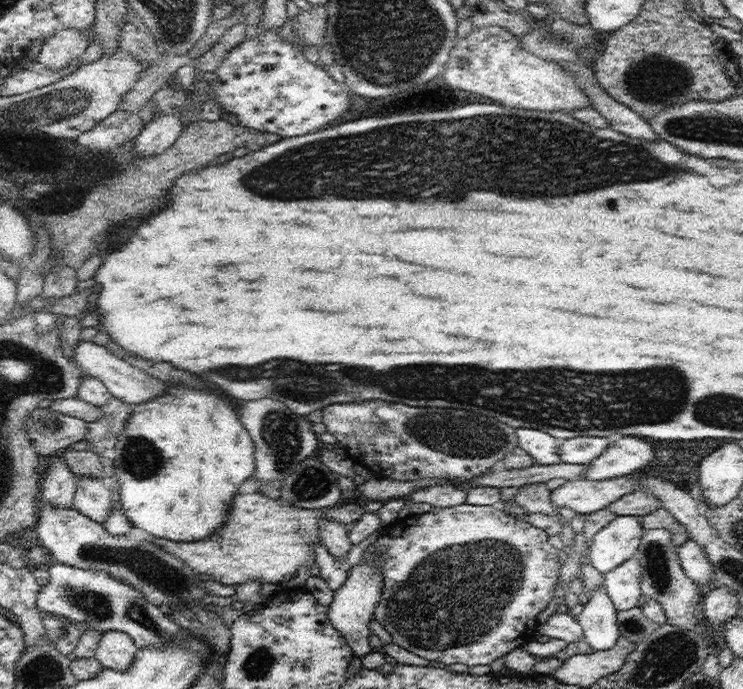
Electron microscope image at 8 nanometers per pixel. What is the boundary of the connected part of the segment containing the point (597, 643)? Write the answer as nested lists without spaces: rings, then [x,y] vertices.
[[[602,585],[589,596],[582,612],[576,619],[582,627],[583,636],[593,651],[612,648],[621,635],[617,623],[617,608]]]

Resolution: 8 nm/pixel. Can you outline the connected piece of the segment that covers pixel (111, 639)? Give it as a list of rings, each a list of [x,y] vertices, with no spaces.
[[[107,630],[101,635],[95,657],[103,667],[124,672],[133,665],[138,649],[127,632]]]

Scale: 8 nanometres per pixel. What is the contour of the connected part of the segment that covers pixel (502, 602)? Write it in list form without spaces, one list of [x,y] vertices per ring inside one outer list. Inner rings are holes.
[[[504,502],[497,505],[479,506],[462,504],[456,507],[433,507],[426,514],[409,515],[403,519],[396,519],[377,538],[374,544],[365,550],[365,556],[375,551],[381,556],[381,573],[383,576],[382,596],[374,613],[374,623],[382,626],[391,634],[394,643],[402,648],[421,656],[432,665],[448,666],[448,664],[466,664],[478,666],[478,664],[490,664],[497,658],[503,658],[511,650],[536,640],[538,637],[538,614],[548,613],[553,607],[553,596],[559,584],[561,564],[559,561],[560,550],[556,549],[548,541],[549,534],[541,528],[530,524],[528,519],[516,518],[503,511]]]

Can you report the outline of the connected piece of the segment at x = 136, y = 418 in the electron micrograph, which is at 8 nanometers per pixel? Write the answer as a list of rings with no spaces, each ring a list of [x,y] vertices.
[[[168,384],[168,390],[164,396],[141,402],[140,404],[133,406],[132,414],[126,419],[124,428],[124,435],[119,437],[115,444],[116,457],[113,460],[115,462],[115,470],[118,484],[119,484],[119,499],[121,502],[122,512],[124,516],[130,520],[132,526],[136,528],[142,528],[146,530],[148,534],[151,534],[154,538],[168,539],[176,542],[194,542],[197,540],[205,539],[216,532],[226,520],[226,517],[230,516],[230,510],[232,508],[232,498],[238,490],[238,486],[250,476],[250,484],[256,486],[256,490],[262,494],[270,495],[273,498],[280,497],[280,483],[276,481],[268,481],[267,483],[261,483],[256,476],[255,472],[255,444],[253,440],[250,440],[251,436],[246,432],[246,428],[242,426],[236,410],[230,406],[230,402],[220,396],[218,392],[210,392],[210,390],[196,390],[196,388],[190,388],[190,386],[182,386],[182,384]]]

